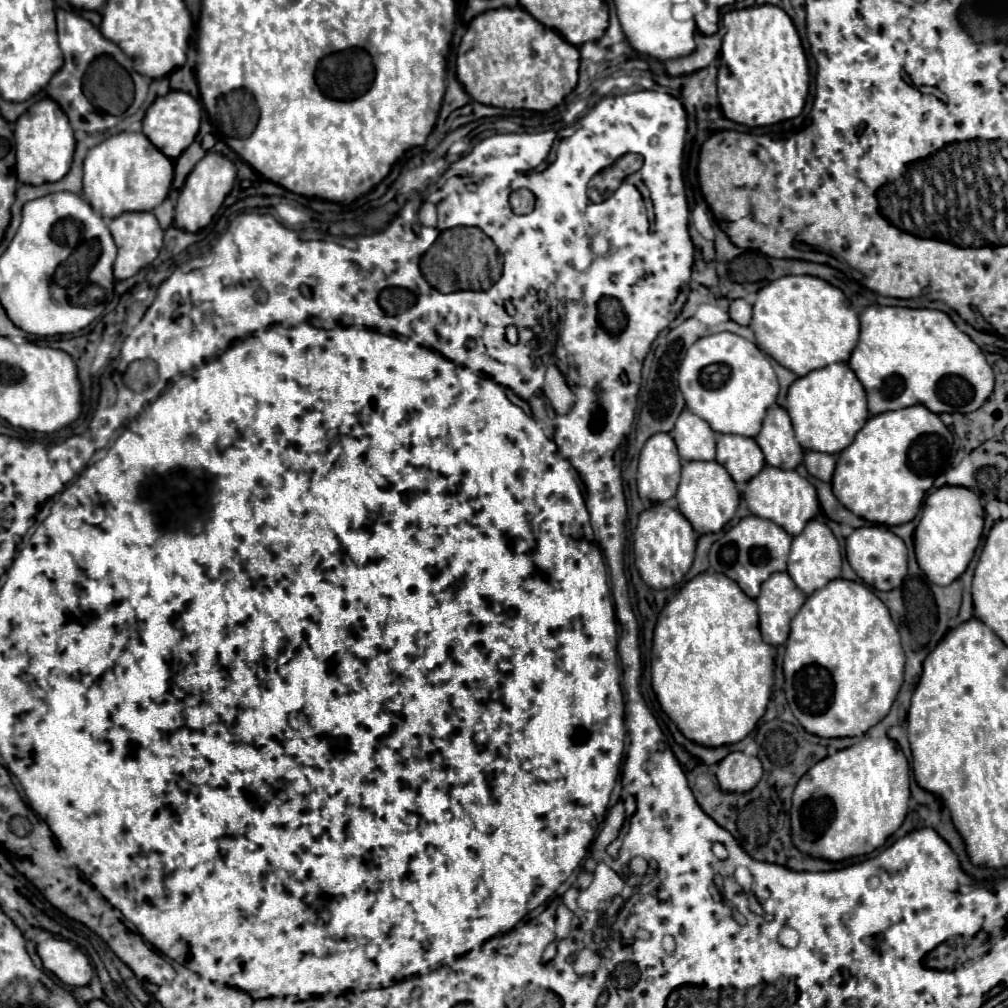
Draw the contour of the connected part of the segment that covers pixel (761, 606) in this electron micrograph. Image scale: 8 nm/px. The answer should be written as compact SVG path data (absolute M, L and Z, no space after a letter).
M774 573L762 583L756 599L760 615L760 633L768 645L782 645L790 633L790 621L806 601L806 595L794 585L788 573Z

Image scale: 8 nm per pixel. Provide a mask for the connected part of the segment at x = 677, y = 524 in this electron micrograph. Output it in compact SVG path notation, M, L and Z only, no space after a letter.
M654 503L646 509L634 531L634 565L642 581L652 589L672 589L678 585L692 567L698 533L686 523L686 517L664 503Z

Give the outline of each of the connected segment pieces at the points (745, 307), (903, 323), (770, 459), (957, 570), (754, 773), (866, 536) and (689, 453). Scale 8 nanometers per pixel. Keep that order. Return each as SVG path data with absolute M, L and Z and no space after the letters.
M734 299L730 303L730 319L736 321L738 325L748 325L752 321L752 305L744 299Z
M870 305L860 313L860 341L848 361L868 395L872 415L924 405L934 413L976 411L994 389L994 373L980 347L942 311Z
M772 405L766 411L762 431L756 437L756 443L762 447L766 463L782 469L796 469L802 463L804 451L794 439L794 429L786 409Z
M940 487L930 493L922 507L922 519L914 531L916 559L922 574L935 585L950 585L968 567L982 538L984 509L978 495L966 487Z
M740 751L730 753L718 763L716 779L722 791L750 791L762 777L762 765L756 757L748 757Z
M874 525L854 529L854 533L846 539L846 557L850 567L856 571L856 575L870 587L878 591L890 591L894 587L902 585L902 579L906 577L906 545L900 537L896 537L890 531L882 531Z
M684 409L672 431L678 453L684 461L690 459L714 459L716 455L716 433L698 415Z

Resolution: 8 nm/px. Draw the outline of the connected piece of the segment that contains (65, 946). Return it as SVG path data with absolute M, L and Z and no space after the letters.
M50 937L36 945L36 953L42 959L42 965L52 971L62 983L72 987L90 983L92 967L86 955L72 942Z

